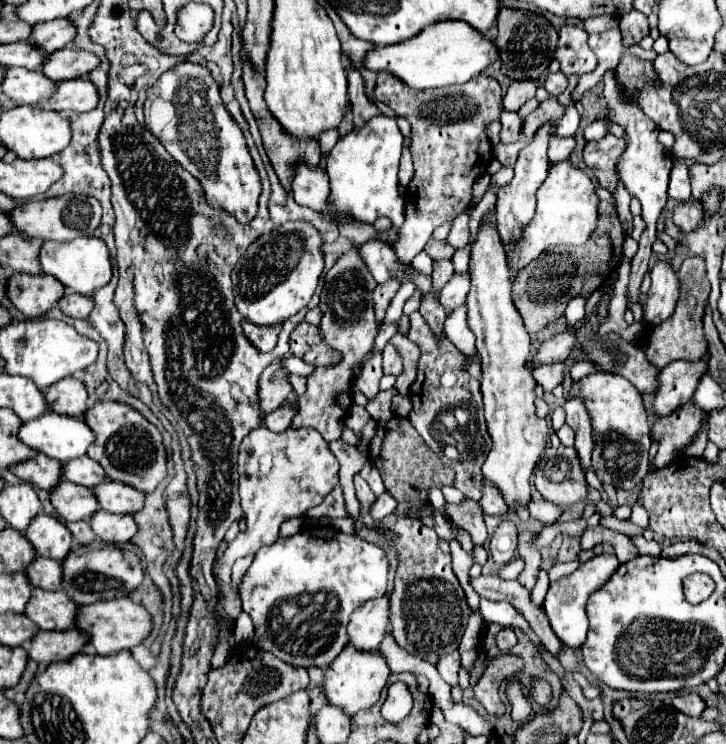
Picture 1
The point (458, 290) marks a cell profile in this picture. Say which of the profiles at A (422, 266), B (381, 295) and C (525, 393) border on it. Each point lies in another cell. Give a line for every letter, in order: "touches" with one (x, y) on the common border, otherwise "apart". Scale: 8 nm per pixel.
A: apart
B: apart
C: touches (469, 287)

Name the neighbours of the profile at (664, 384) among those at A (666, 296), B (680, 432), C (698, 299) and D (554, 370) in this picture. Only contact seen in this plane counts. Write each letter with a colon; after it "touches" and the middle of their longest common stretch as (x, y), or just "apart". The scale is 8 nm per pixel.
A: apart
B: touches (675, 410)
C: touches (682, 361)
D: apart

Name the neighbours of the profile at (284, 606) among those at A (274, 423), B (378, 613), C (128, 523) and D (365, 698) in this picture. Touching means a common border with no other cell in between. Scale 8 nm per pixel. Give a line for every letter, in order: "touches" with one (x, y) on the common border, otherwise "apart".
A: apart
B: touches (353, 611)
C: apart
D: touches (335, 658)

